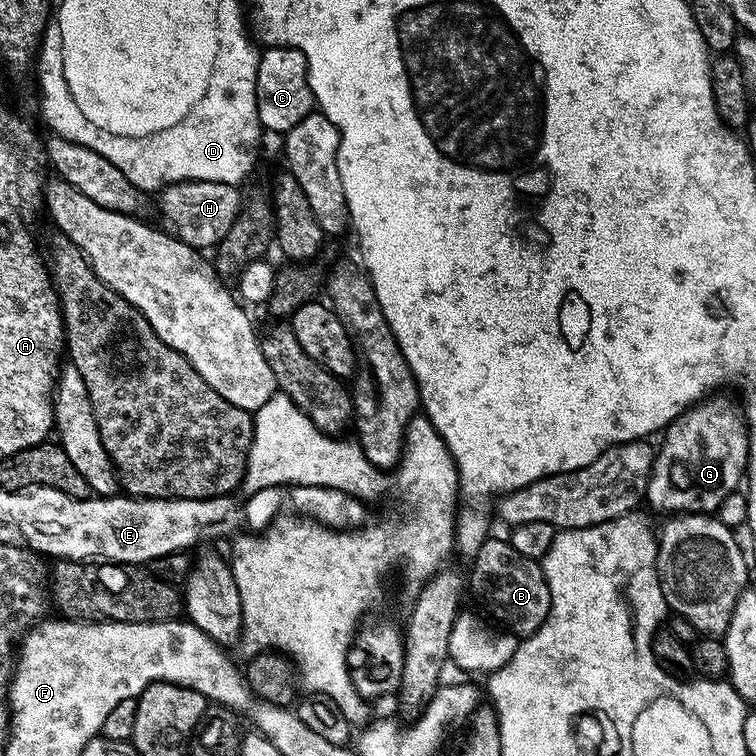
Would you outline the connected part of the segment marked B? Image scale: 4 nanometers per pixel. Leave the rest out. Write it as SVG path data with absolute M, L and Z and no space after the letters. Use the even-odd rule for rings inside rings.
M489 538L478 550L478 554L471 557L470 564L470 592L476 595L477 602L485 608L483 611L497 625L503 626L517 638L532 636L544 625L550 614L552 595L541 561L518 554L518 550L514 550L507 539Z

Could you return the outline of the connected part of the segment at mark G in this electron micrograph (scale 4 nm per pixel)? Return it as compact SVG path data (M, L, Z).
M712 394L700 401L699 404L692 405L687 408L677 420L673 420L667 428L663 429L662 437L664 441L661 442L660 448L655 449L654 459L652 461L652 473L650 474L650 482L648 483L648 495L646 497L646 504L649 504L656 512L668 512L664 514L712 514L720 509L722 502L727 496L737 491L741 487L742 481L745 479L748 470L748 442L746 439L746 421L739 403L736 404L728 396L720 396L724 394Z

